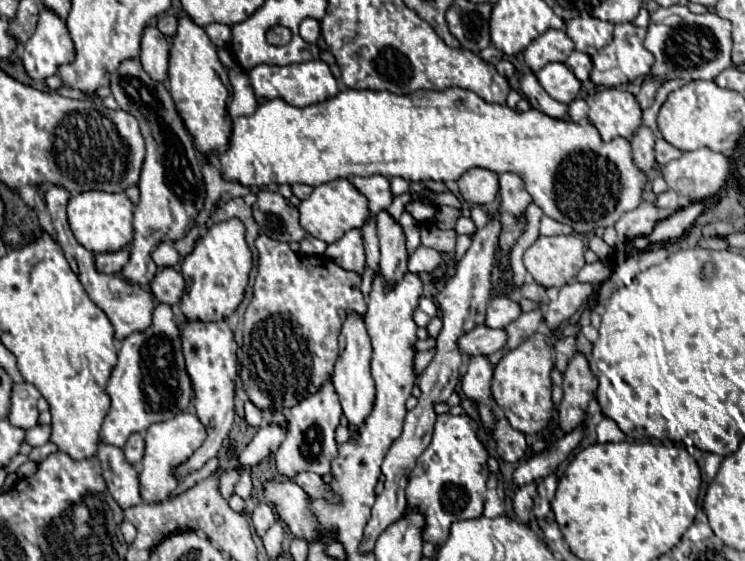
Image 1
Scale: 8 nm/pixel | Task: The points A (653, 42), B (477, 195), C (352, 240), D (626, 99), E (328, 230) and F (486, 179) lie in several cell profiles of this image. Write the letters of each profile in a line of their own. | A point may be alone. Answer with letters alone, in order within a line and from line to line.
A
B F
C
D
E

